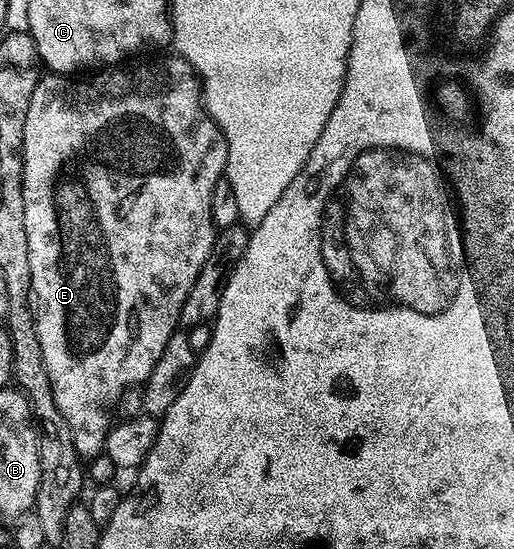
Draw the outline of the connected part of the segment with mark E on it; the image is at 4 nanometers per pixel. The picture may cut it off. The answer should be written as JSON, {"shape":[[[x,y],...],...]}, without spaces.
{"shape":[[[180,54],[170,55],[163,63],[151,63],[151,67],[135,67],[135,71],[114,71],[100,75],[99,79],[89,83],[71,83],[61,79],[42,79],[33,89],[33,97],[29,101],[29,113],[25,117],[25,145],[23,146],[23,192],[25,193],[25,237],[29,237],[29,269],[31,270],[31,293],[33,296],[33,314],[37,341],[41,341],[41,353],[45,353],[45,369],[49,369],[49,381],[53,389],[53,401],[57,401],[57,409],[61,417],[69,425],[69,433],[73,437],[73,445],[77,445],[77,453],[84,460],[90,461],[97,455],[104,454],[107,446],[107,434],[113,426],[111,410],[119,403],[119,398],[126,393],[127,387],[138,388],[146,383],[147,378],[154,371],[154,366],[165,350],[169,337],[173,337],[180,326],[179,314],[181,305],[185,305],[185,297],[189,297],[189,289],[193,289],[193,281],[197,281],[197,273],[201,273],[201,265],[209,257],[215,244],[217,228],[211,216],[211,202],[213,201],[213,185],[224,178],[227,170],[227,142],[223,131],[215,120],[211,118],[203,101],[203,85],[199,74],[189,65],[189,61]]]}

